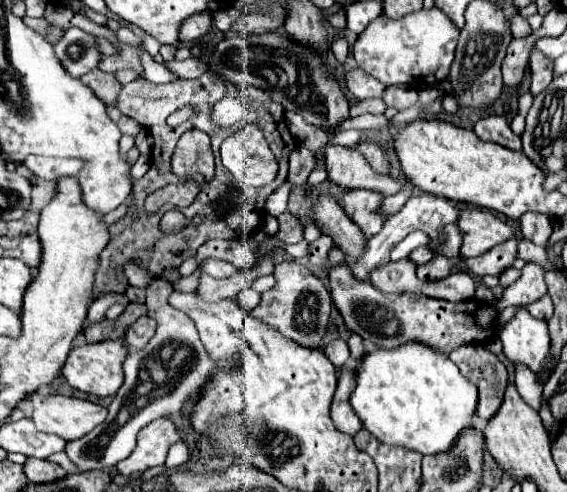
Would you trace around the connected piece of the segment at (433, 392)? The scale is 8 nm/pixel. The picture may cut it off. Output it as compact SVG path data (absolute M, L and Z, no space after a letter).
M407 342L391 350L377 348L361 358L355 372L355 390L349 396L351 408L361 418L363 426L381 442L393 446L405 446L421 454L447 452L457 434L465 426L473 426L473 414L477 406L477 388L461 376L459 368L441 350L435 350L423 342Z

